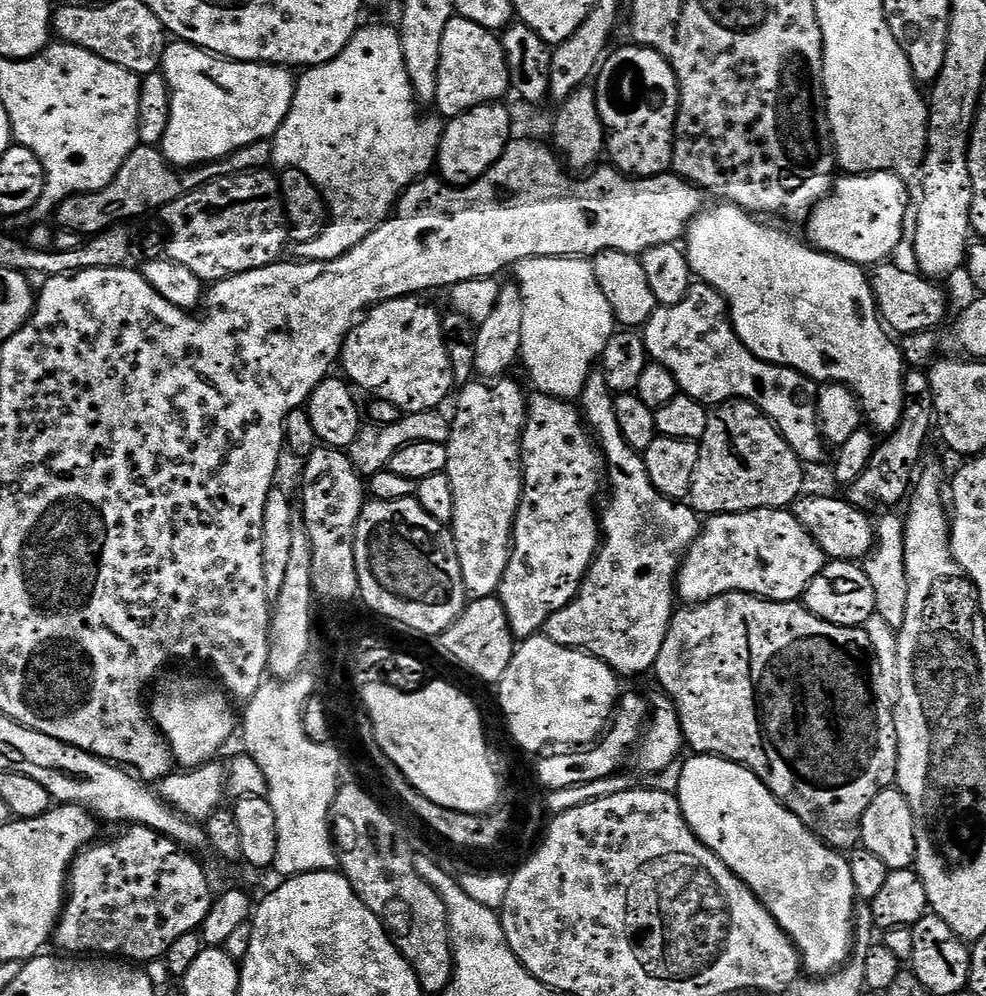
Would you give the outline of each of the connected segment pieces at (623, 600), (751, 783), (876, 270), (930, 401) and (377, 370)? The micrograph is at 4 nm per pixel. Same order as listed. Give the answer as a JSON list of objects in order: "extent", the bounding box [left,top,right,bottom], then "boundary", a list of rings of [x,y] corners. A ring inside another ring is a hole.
[{"extent":[543,370,702,677],"boundary":[[[593,370],[588,375],[588,385],[584,387],[584,392],[580,395],[578,401],[579,407],[582,409],[582,415],[591,431],[594,433],[595,439],[598,441],[606,461],[606,472],[610,477],[610,488],[612,484],[612,497],[608,500],[608,505],[602,508],[602,543],[600,551],[597,552],[595,560],[592,561],[588,572],[584,575],[584,581],[580,587],[580,592],[575,598],[566,605],[562,610],[558,610],[552,617],[546,621],[543,626],[543,635],[549,636],[554,642],[558,642],[558,646],[566,646],[567,648],[577,648],[580,652],[588,652],[591,656],[596,656],[602,662],[606,662],[621,677],[636,676],[639,672],[651,673],[655,669],[658,662],[658,650],[662,650],[662,642],[666,642],[666,634],[668,627],[672,621],[672,614],[678,604],[678,593],[676,591],[676,577],[680,574],[680,563],[684,561],[684,556],[688,552],[688,548],[695,542],[696,536],[702,527],[701,517],[698,515],[691,503],[681,502],[679,500],[671,500],[668,496],[663,496],[656,489],[654,482],[650,482],[648,471],[644,465],[644,458],[641,453],[636,452],[626,442],[626,438],[622,438],[622,430],[618,430],[618,414],[614,414],[614,406],[616,401],[613,393],[609,392],[606,386],[606,378],[603,372]]]},{"extent":[674,754,858,977],"boundary":[[[692,754],[689,757],[683,761],[684,769],[674,795],[692,832],[764,902],[768,913],[791,937],[800,951],[803,967],[807,971],[809,968],[813,977],[825,977],[843,968],[852,955],[853,920],[858,903],[847,859],[837,849],[829,848],[790,809],[785,808],[749,768],[721,756]]]},{"extent":[871,262,948,336],"boundary":[[[893,262],[877,264],[871,269],[872,293],[876,295],[876,306],[880,313],[880,319],[893,333],[900,332],[909,336],[915,332],[930,332],[939,329],[939,324],[948,316],[948,296],[939,288],[939,283],[933,282],[929,277],[913,270],[911,267],[899,268]]]},{"extent":[846,370,936,513],"boundary":[[[908,370],[904,373],[904,415],[892,432],[887,433],[877,443],[876,451],[870,458],[869,465],[861,476],[852,484],[847,485],[846,499],[856,508],[865,512],[875,513],[875,508],[892,510],[900,499],[909,495],[917,475],[916,463],[928,444],[928,435],[934,432],[934,409],[936,397],[928,381],[928,372],[924,370]]]},{"extent":[343,296,454,414],"boundary":[[[403,296],[377,304],[368,309],[344,340],[343,375],[361,393],[373,392],[375,399],[398,406],[404,414],[439,409],[440,403],[454,392],[452,359],[442,316],[424,300]]]}]

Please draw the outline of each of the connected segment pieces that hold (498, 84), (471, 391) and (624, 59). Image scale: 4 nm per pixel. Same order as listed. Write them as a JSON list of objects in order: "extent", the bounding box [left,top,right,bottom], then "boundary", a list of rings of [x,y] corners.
[{"extent":[434,15,511,118],"boundary":[[[453,15],[452,21],[446,26],[446,34],[442,34],[442,58],[438,66],[438,90],[434,101],[434,108],[437,110],[435,111],[441,117],[451,118],[461,116],[463,112],[469,112],[472,108],[483,104],[503,101],[504,95],[510,92],[511,82],[501,37],[478,26],[478,22],[470,22],[466,18]]]},{"extent":[448,378,528,597],"boundary":[[[476,378],[459,389],[456,417],[451,417],[452,433],[448,439],[448,481],[454,490],[452,537],[456,539],[462,582],[469,597],[494,596],[499,593],[502,574],[506,574],[512,553],[512,527],[524,489],[524,468],[520,464],[520,439],[524,437],[524,417],[528,415],[528,396],[513,378]]]},{"extent":[594,42,680,176],"boundary":[[[628,42],[625,48],[609,51],[594,80],[600,121],[607,129],[606,148],[612,151],[611,163],[626,176],[663,176],[671,169],[676,141],[676,115],[680,109],[680,87],[668,59],[652,48]]]}]

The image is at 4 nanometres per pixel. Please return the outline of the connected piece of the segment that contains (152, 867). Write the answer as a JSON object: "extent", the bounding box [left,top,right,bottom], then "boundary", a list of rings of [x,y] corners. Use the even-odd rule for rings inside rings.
{"extent":[54,826,214,962],"boundary":[[[128,826],[123,829],[125,832],[121,836],[116,836],[113,840],[101,839],[93,843],[84,851],[76,855],[76,861],[72,863],[72,870],[68,873],[68,891],[64,901],[64,912],[56,924],[54,933],[54,944],[57,944],[59,951],[64,954],[99,954],[104,958],[119,958],[124,962],[144,962],[140,960],[156,960],[167,957],[170,946],[174,946],[177,938],[182,938],[182,934],[190,934],[197,931],[203,925],[206,914],[210,914],[210,906],[214,899],[214,893],[208,885],[209,873],[203,866],[195,860],[195,855],[189,854],[181,849],[176,841],[169,836],[163,836],[152,828],[143,826]]]}

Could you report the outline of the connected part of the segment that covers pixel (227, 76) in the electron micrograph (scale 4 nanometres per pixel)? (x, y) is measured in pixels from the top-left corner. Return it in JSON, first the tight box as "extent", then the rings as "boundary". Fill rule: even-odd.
{"extent":[162,39,297,170],"boundary":[[[173,39],[164,50],[162,71],[170,86],[170,126],[162,141],[165,160],[177,170],[192,170],[226,159],[259,140],[275,137],[282,126],[296,93],[297,77],[278,64],[245,64],[243,60],[225,60],[205,48]]]}

